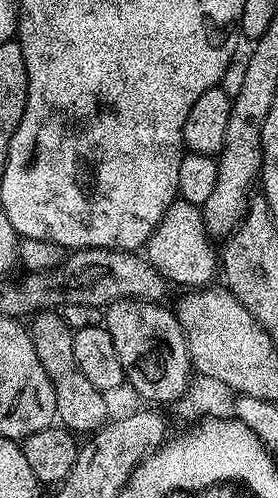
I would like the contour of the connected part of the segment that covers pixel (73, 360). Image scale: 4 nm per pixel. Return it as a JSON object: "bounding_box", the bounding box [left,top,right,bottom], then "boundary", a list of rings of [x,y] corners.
{"bounding_box":[29,309,109,433],"boundary":[[[55,309],[38,312],[30,320],[29,330],[33,349],[37,349],[37,358],[41,361],[41,369],[45,369],[45,377],[49,377],[49,381],[53,385],[58,422],[72,433],[98,431],[109,419],[109,414],[107,415],[108,396],[95,388],[85,378],[85,373],[81,373],[81,369],[77,369],[77,357],[73,357],[75,332],[69,325],[65,325],[62,314]]]}

